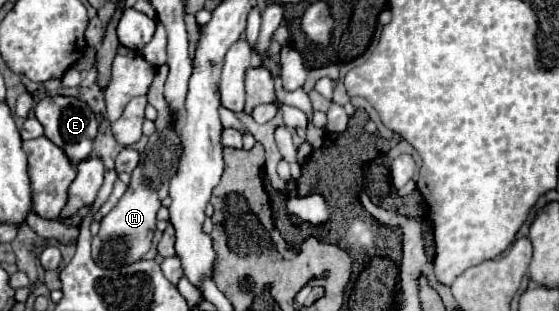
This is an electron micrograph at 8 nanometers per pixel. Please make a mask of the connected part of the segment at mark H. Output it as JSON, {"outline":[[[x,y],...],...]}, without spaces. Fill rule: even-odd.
{"outline":[[[154,80],[148,90],[148,102],[158,110],[158,118],[154,120],[156,132],[148,138],[140,164],[132,172],[128,190],[112,208],[112,212],[100,222],[100,232],[92,240],[92,258],[102,268],[118,268],[144,258],[152,246],[156,214],[162,206],[162,200],[168,196],[168,182],[176,176],[176,166],[180,164],[180,136],[176,126],[168,126],[168,102],[164,102],[164,90],[158,86],[158,80]]]}

